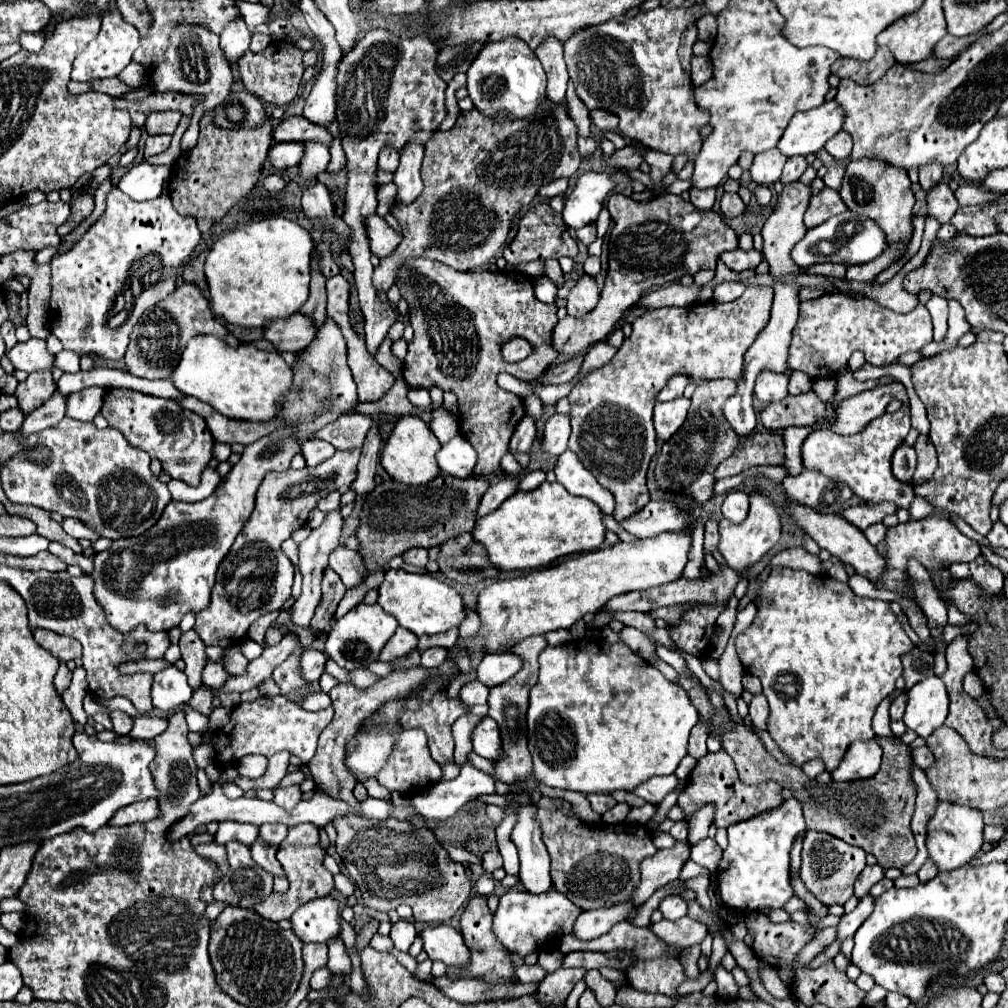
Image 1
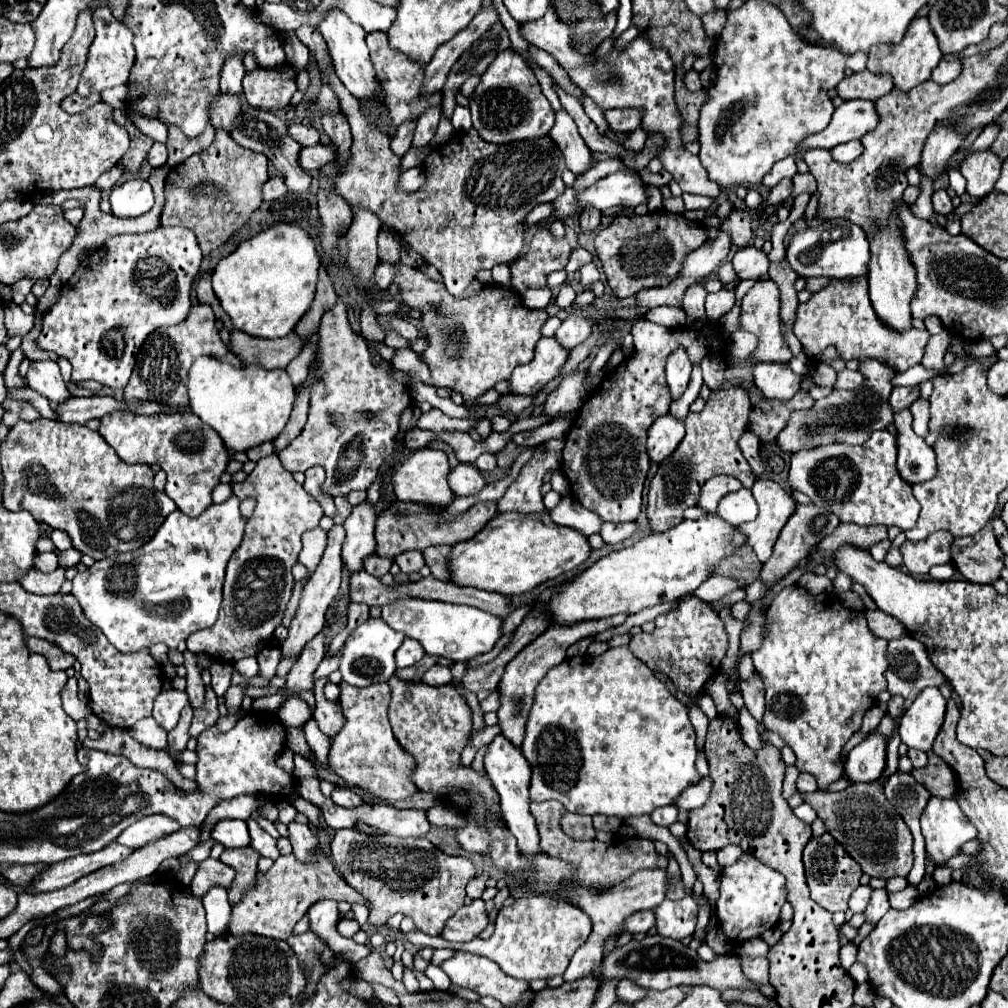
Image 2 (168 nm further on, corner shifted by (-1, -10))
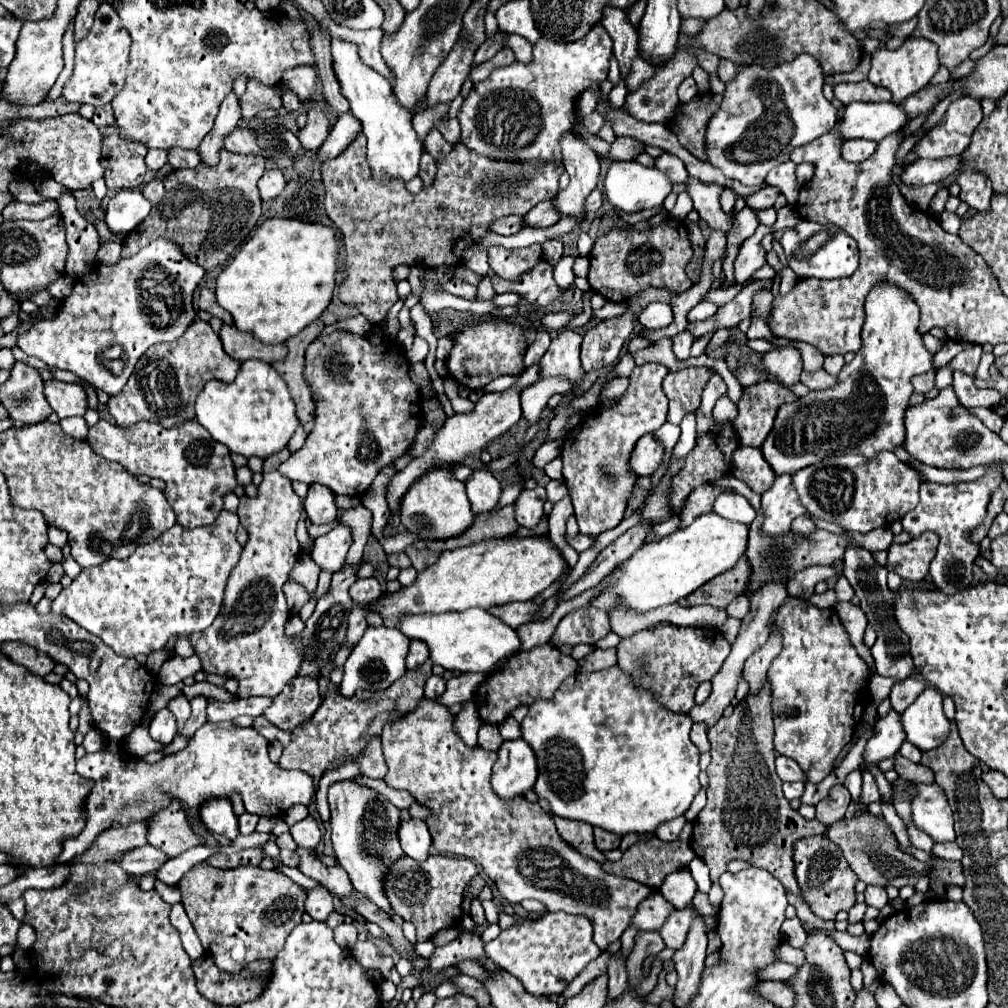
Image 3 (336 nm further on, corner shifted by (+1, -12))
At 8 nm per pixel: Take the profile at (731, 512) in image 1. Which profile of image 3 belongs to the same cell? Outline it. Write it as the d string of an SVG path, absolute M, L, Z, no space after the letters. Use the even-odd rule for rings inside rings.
M722 492L714 502L714 512L726 520L742 524L750 524L756 518L756 512L750 502L736 492Z

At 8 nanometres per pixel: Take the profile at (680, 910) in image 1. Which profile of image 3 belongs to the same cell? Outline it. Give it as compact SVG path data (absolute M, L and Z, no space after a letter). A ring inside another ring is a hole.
M688 908L672 912L670 918L666 920L666 924L660 930L666 946L672 948L672 950L682 948L682 944L686 940L686 934L690 930L690 924L692 924L692 912Z

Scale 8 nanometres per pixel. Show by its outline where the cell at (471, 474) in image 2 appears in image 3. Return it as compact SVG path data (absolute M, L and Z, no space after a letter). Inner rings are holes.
M476 470L466 480L466 494L474 514L490 512L498 504L500 492L502 492L500 482L488 470Z

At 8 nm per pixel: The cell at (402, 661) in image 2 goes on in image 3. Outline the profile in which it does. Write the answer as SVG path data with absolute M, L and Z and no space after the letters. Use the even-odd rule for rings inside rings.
M412 640L410 642L410 652L408 652L408 658L406 658L406 666L408 670L414 670L418 666L424 664L424 660L428 658L428 648L426 644L422 644L422 640Z

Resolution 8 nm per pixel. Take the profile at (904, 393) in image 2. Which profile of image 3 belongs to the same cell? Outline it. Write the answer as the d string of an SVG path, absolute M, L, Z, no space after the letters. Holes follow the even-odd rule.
M930 370L930 372L924 372L924 374L916 376L914 378L914 392L922 392L922 394L930 392L934 388L934 376L936 376L934 372L936 370Z

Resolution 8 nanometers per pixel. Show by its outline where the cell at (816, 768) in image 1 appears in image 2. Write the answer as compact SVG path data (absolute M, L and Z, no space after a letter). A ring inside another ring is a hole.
M800 774L798 776L798 792L814 792L814 790L818 790L816 778L812 778L812 774Z

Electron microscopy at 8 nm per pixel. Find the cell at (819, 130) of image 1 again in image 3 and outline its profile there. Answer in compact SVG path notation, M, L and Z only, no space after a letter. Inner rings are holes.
M852 102L846 106L844 118L838 124L838 130L844 140L864 138L880 142L882 138L902 130L908 124L908 114L894 102L864 104Z

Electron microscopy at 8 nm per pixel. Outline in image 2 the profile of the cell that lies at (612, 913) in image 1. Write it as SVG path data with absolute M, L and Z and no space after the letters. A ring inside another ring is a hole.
M650 910L636 912L636 914L632 914L632 916L628 916L628 918L624 920L624 930L630 932L630 934L648 932L652 926L654 926L654 914L652 914Z

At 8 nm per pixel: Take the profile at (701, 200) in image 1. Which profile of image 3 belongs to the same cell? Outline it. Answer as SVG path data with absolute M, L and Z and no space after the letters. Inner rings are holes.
M682 192L682 194L678 194L678 202L670 214L678 220L684 220L690 210L692 210L692 198L688 196L688 192Z

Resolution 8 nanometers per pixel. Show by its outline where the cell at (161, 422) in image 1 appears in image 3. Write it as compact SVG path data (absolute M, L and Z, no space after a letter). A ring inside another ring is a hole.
M98 420L98 424L90 428L86 440L98 456L122 464L128 472L162 478L166 482L166 500L182 528L212 524L224 508L226 492L238 486L228 448L212 440L196 420L186 420L170 430L154 422L140 422L126 430L108 420Z

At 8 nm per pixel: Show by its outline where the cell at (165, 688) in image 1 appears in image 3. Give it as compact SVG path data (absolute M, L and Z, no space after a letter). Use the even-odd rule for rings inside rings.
M166 708L156 712L154 720L150 722L150 736L160 744L170 744L176 732L178 732L178 726L176 726L174 714L168 712Z

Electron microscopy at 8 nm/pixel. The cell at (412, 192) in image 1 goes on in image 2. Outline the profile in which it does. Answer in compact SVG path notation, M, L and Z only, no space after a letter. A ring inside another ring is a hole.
M434 106L434 108L426 110L426 114L422 114L418 118L414 140L412 140L412 148L422 150L422 148L426 148L430 144L430 140L434 138L434 132L436 132L436 126L438 126L438 120L440 120L440 114L442 114L442 108L440 106Z

